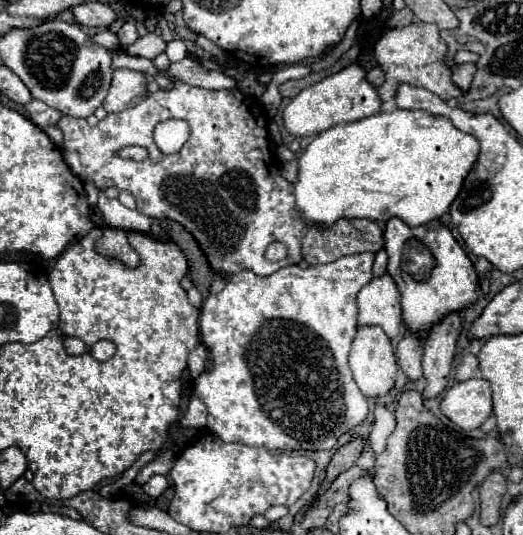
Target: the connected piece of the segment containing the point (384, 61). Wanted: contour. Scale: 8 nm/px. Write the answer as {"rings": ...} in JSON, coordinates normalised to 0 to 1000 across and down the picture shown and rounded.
{"rings":[[[790,41],[774,52],[748,52],[740,56],[725,79],[717,82],[717,108],[736,135],[736,153],[721,168],[725,183],[732,191],[755,183],[755,172],[767,157],[786,157],[786,161],[805,161],[828,176],[836,176],[847,187],[866,187],[885,176],[866,150],[862,150],[862,127],[851,120],[855,105],[855,82],[839,67],[839,52],[832,45],[813,45],[813,41]]]}

